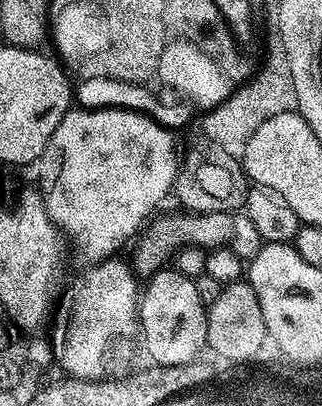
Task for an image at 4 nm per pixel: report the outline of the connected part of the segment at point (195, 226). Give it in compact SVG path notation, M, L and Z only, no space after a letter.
M181 212L182 214L162 214L151 217L144 229L137 235L132 257L132 269L139 279L148 280L167 265L166 262L175 257L178 251L188 246L201 246L203 250L221 250L223 248L236 252L244 260L252 259L263 246L260 232L256 232L256 224L245 212L227 212L225 214L196 214Z

